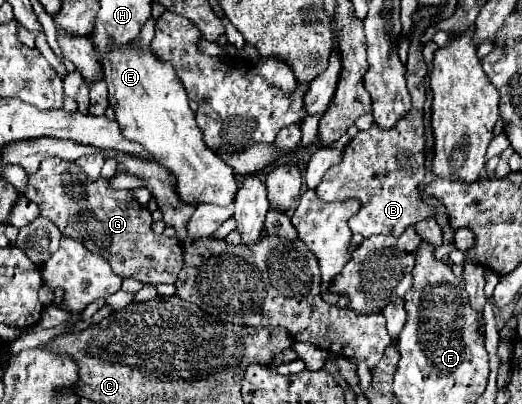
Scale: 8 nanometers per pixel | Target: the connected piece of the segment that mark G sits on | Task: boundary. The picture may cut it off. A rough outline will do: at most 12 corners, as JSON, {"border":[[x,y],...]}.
{"border":[[45,157],[25,193],[119,277],[175,283],[177,237],[131,191]]}

